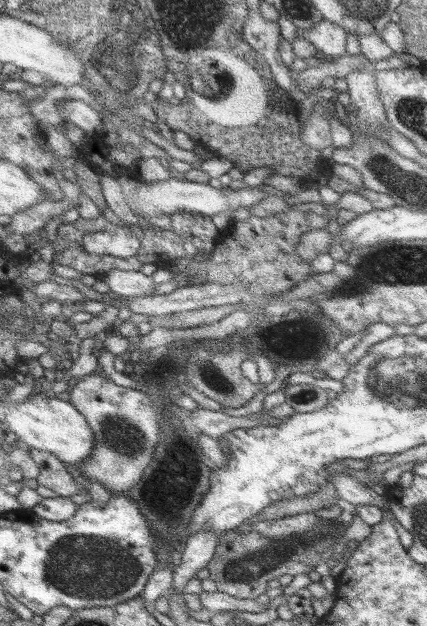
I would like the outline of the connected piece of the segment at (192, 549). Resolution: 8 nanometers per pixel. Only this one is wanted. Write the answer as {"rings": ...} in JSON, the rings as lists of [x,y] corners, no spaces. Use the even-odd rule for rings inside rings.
{"rings":[[[199,531],[197,535],[188,537],[181,561],[173,570],[173,584],[169,590],[183,588],[190,580],[196,578],[202,568],[207,567],[219,544],[219,535],[216,531]]]}

